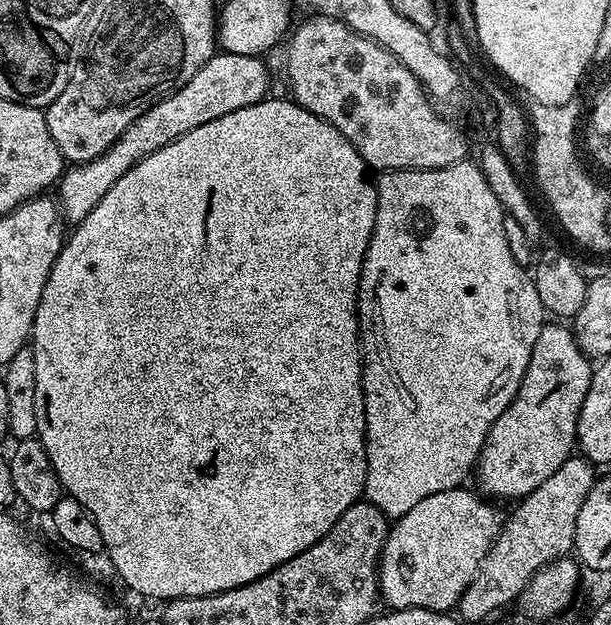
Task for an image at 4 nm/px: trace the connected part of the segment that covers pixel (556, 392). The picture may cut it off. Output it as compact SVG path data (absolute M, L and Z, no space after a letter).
M545 324L541 328L541 336L537 336L537 344L533 344L533 356L529 356L529 368L525 368L525 376L517 388L514 400L495 418L489 432L485 436L485 444L479 453L478 463L473 471L473 478L479 481L478 489L488 499L524 498L533 488L538 488L565 464L567 458L576 453L577 420L581 416L581 404L585 404L585 396L589 392L589 384L593 373L592 359L583 353L577 344L575 331L570 325Z

